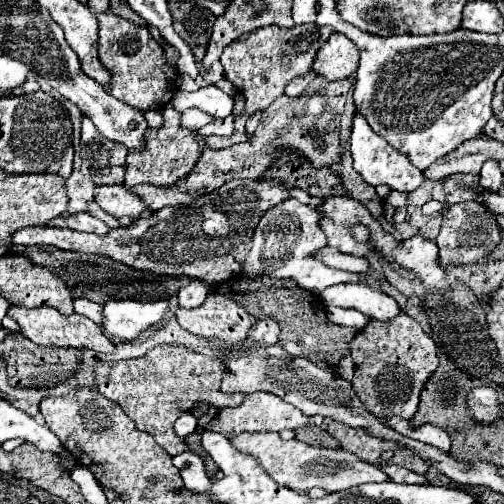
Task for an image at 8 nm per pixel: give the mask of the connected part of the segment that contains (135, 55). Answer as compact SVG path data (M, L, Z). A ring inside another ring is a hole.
M103 12L97 14L99 20L99 60L111 74L107 92L111 96L127 102L129 106L147 112L161 110L175 94L177 72L165 62L163 48L157 44L149 28L137 26L117 14Z

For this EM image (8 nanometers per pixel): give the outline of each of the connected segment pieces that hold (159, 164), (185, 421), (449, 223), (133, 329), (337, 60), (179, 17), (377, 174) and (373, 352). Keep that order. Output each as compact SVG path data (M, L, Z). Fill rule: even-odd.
M167 104L163 108L163 116L165 116L163 128L147 130L149 132L147 150L127 154L127 170L125 170L125 182L123 182L125 188L133 188L135 184L169 186L169 184L177 182L179 178L183 178L185 174L189 174L189 170L195 166L195 162L201 154L201 146L197 144L197 136L191 130L185 130L179 126L181 114L171 104Z
M183 414L177 422L175 422L175 434L179 438L187 438L193 430L197 428L197 418L193 414Z
M459 202L443 212L441 232L435 242L439 246L439 258L445 266L475 266L483 262L499 246L501 228L495 220L495 214L487 210L487 206L483 206L481 202Z
M119 300L119 304L103 306L101 332L107 338L135 340L153 324L163 324L169 310L169 300L163 302L135 302Z
M333 32L329 40L319 48L311 70L319 76L325 76L327 80L343 80L357 70L357 62L357 46L343 34Z
M169 2L169 12L175 32L191 46L195 62L201 62L207 52L209 30L213 28L215 16L193 2Z
M357 114L353 118L353 132L351 132L351 154L353 154L353 168L361 174L361 178L369 184L369 186L389 186L391 190L399 190L399 192L413 192L415 188L419 188L419 184L425 180L423 172L415 166L411 166L411 162L407 160L407 156L399 154L395 148L389 146L389 142L385 142L379 134L371 132L371 126L367 124L367 120L363 118L363 114Z
M399 314L389 322L371 320L351 342L351 358L357 364L353 378L353 390L361 398L363 406L377 418L401 416L411 420L417 404L419 392L431 372L439 366L437 346L423 328L407 314Z

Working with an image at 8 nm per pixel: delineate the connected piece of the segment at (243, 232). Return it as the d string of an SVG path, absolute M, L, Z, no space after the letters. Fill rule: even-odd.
M231 180L221 190L207 192L193 198L187 206L169 206L153 214L137 218L131 226L113 228L107 236L75 232L67 228L19 228L13 234L13 244L49 244L61 250L97 252L129 264L131 268L149 270L155 274L175 274L205 280L217 284L229 280L241 272L235 260L235 250L245 248L251 242L253 230L259 218L271 206L287 200L283 184L271 184L267 180Z

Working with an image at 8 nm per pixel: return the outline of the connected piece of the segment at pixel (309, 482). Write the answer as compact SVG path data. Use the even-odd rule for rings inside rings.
M243 432L233 434L227 438L239 452L253 456L259 466L269 474L271 480L275 480L279 486L303 492L313 486L319 486L327 492L339 492L347 490L351 486L359 486L365 482L383 482L389 480L387 474L367 462L361 462L357 456L345 450L329 450L321 446L309 446L301 440L281 440L277 432Z

